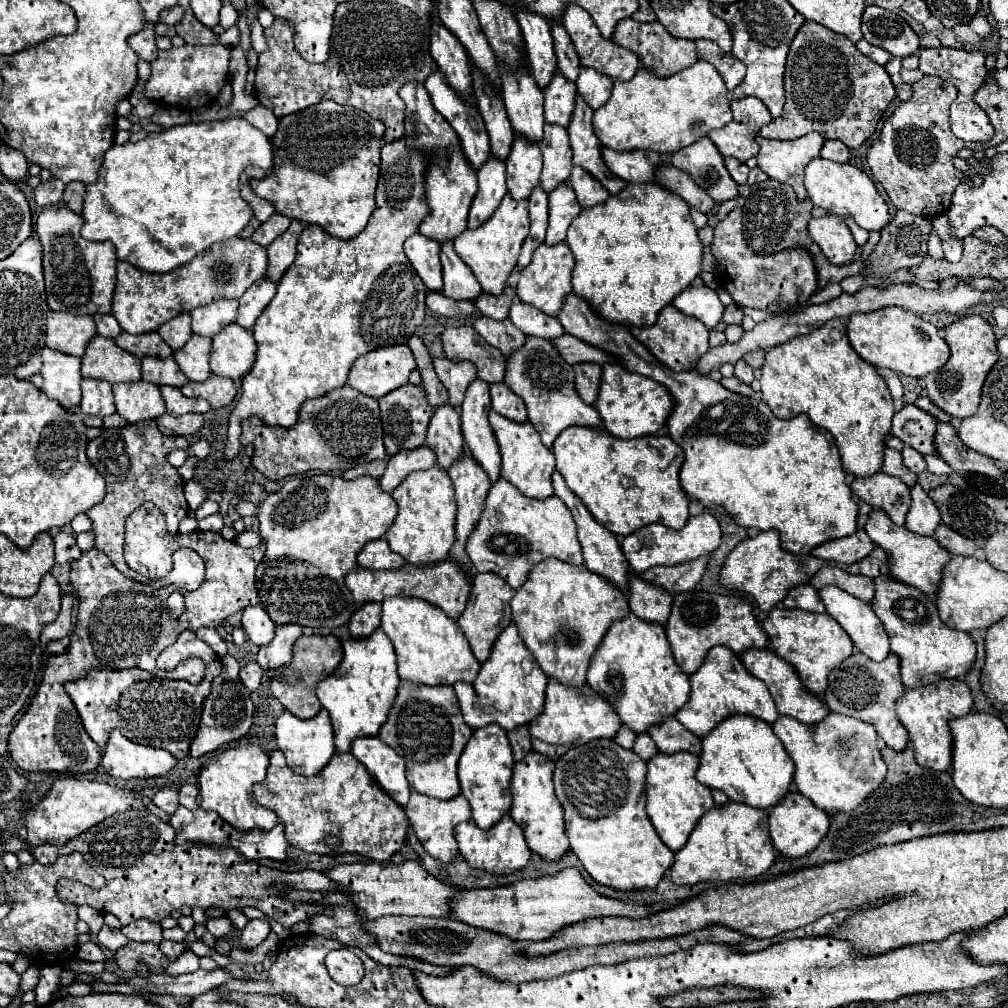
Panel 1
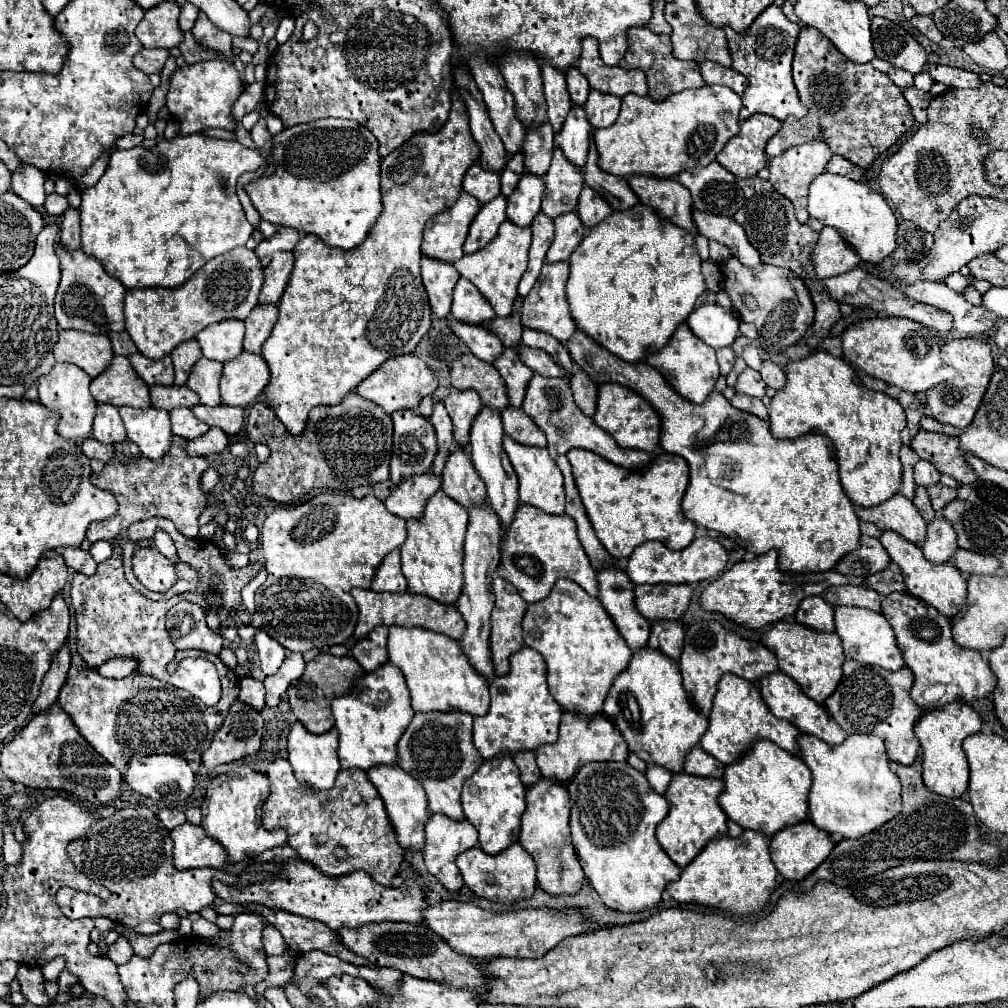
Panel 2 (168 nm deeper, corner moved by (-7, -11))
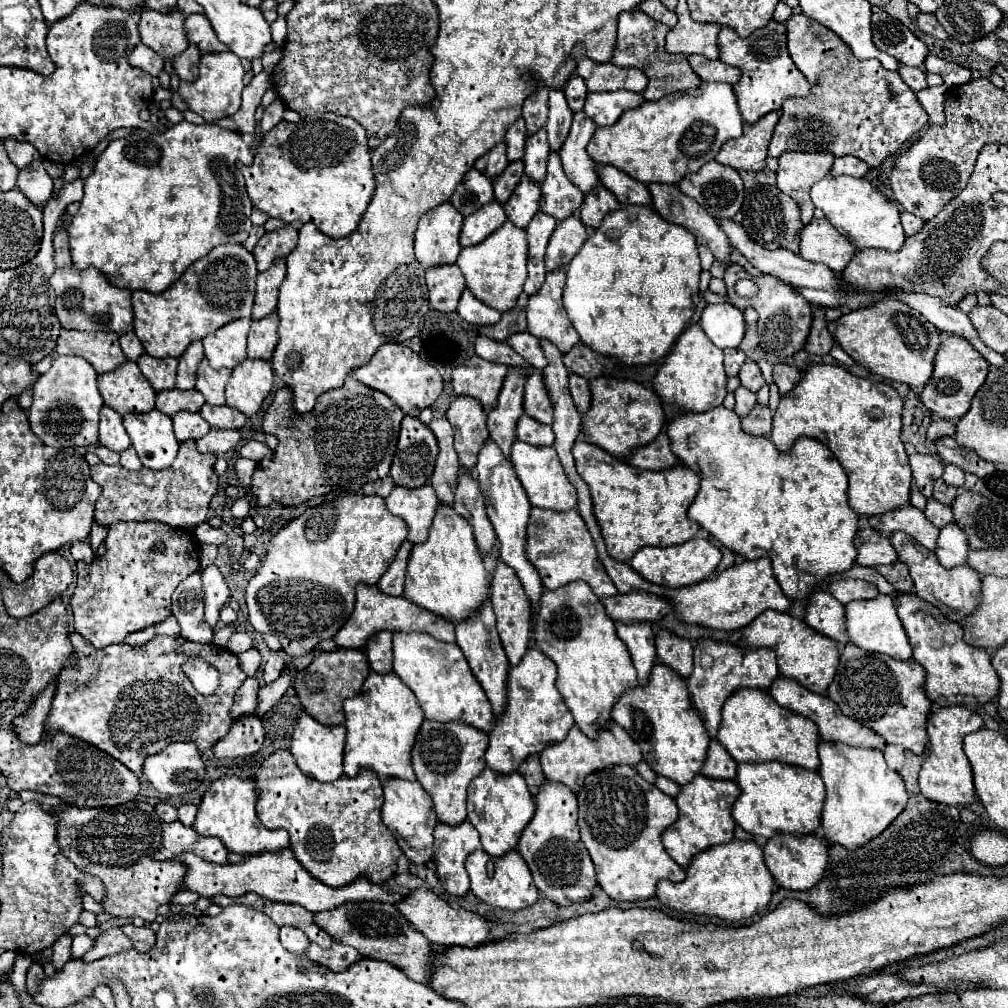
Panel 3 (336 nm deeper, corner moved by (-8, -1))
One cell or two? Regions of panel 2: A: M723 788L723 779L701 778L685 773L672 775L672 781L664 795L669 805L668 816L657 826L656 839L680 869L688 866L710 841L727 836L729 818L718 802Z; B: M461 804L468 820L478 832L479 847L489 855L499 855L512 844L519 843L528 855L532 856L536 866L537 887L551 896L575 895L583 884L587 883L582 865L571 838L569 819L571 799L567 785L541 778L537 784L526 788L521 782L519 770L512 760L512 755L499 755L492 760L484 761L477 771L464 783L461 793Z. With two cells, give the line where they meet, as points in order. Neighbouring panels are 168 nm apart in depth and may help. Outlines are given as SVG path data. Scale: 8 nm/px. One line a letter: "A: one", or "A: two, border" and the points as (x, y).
A: one
B: two, border (527, 788), (525, 791), (525, 810), (520, 820), (519, 842)

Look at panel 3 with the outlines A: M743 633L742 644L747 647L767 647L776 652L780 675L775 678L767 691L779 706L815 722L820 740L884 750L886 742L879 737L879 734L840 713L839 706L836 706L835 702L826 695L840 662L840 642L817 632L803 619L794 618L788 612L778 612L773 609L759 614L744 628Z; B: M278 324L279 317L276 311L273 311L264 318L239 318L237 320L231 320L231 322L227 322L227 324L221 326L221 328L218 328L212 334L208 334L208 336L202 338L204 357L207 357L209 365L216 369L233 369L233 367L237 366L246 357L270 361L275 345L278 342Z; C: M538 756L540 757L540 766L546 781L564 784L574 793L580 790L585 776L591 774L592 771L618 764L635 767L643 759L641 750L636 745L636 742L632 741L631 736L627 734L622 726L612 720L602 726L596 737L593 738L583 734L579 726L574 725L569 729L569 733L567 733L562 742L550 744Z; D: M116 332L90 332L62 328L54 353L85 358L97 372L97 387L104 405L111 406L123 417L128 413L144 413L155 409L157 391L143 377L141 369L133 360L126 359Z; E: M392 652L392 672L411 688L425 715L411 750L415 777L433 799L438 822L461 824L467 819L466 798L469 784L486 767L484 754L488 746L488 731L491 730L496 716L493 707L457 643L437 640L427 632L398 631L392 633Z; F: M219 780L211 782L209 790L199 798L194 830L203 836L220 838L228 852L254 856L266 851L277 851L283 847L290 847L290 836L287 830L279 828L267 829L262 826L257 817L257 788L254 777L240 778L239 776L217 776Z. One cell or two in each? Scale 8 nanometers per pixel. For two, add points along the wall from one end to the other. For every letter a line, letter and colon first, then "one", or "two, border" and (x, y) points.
A: two, border (780, 675), (790, 677), (812, 691), (825, 694)
B: two, border (251, 319), (245, 348), (247, 356)
C: one
D: two, border (125, 358), (114, 369), (97, 374)
E: two, border (425, 719), (429, 718), (436, 721), (461, 720), (487, 733)
F: one

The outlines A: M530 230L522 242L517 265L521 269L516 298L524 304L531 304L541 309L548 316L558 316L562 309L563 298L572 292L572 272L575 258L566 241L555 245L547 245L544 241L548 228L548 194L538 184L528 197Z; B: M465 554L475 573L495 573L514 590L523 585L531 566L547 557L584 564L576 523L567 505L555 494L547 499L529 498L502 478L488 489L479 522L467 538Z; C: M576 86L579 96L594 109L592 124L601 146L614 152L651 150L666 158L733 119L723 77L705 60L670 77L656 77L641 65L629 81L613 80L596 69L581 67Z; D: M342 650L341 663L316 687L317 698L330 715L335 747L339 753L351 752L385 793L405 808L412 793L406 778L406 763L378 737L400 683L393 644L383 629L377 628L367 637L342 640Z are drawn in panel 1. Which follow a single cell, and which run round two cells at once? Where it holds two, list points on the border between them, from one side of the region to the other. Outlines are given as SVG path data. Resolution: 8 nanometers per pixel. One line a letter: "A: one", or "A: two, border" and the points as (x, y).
A: two, border (544, 242), (532, 253), (530, 260), (522, 270)
B: one
C: two, border (614, 80), (607, 100), (594, 110)
D: two, border (377, 736), (357, 737), (349, 745), (350, 751)

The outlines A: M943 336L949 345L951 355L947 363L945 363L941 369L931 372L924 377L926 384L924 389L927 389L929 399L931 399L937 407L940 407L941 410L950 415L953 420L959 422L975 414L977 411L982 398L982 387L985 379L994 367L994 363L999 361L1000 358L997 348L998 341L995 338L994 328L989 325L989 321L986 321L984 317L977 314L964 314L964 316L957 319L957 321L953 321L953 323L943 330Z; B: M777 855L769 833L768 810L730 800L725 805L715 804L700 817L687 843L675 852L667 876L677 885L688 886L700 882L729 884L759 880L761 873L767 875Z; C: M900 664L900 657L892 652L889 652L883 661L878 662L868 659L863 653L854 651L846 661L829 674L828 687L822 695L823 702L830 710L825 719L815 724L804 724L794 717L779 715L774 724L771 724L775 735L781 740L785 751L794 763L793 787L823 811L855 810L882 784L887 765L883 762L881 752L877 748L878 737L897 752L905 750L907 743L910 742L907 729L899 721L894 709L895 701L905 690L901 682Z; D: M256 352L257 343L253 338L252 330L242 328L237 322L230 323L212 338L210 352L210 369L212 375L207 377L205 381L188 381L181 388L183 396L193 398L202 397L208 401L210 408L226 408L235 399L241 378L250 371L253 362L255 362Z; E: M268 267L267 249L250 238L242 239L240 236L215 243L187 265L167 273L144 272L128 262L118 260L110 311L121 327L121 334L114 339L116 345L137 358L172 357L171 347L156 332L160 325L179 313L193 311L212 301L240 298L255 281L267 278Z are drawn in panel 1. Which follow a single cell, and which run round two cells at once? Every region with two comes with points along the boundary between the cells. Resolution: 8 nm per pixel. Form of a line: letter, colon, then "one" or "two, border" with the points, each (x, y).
A: one
B: one
C: two, border (830, 712), (841, 712), (864, 720), (872, 726), (878, 736)
D: two, border (212, 373), (227, 376), (238, 383)
E: two, border (121, 330), (133, 333), (155, 332)

